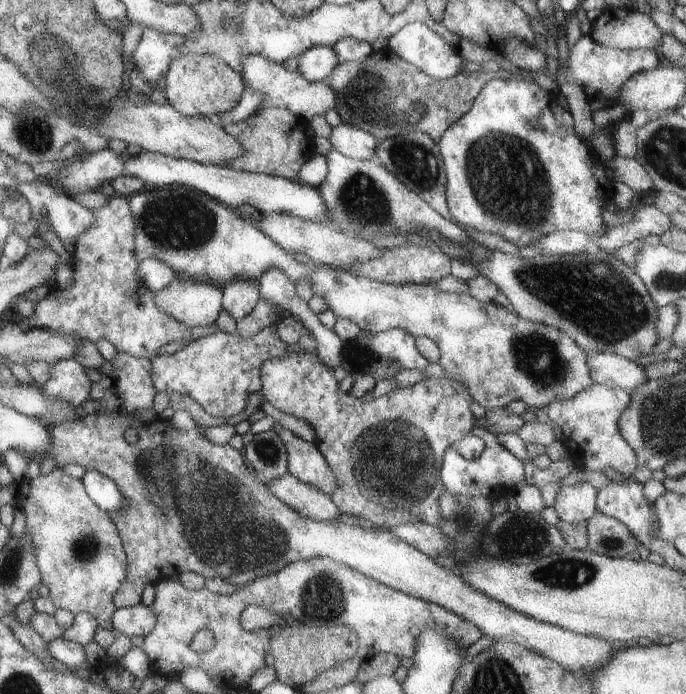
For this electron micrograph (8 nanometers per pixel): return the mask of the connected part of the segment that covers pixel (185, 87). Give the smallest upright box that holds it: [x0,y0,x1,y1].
[165,56,243,118]

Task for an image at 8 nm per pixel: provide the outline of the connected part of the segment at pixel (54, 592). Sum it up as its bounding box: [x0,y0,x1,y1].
[17,468,127,628]

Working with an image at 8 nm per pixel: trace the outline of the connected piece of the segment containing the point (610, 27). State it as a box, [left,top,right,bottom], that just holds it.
[589,8,663,50]

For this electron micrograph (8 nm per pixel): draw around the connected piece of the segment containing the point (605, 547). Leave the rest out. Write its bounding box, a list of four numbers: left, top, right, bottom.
[585,512,639,560]

